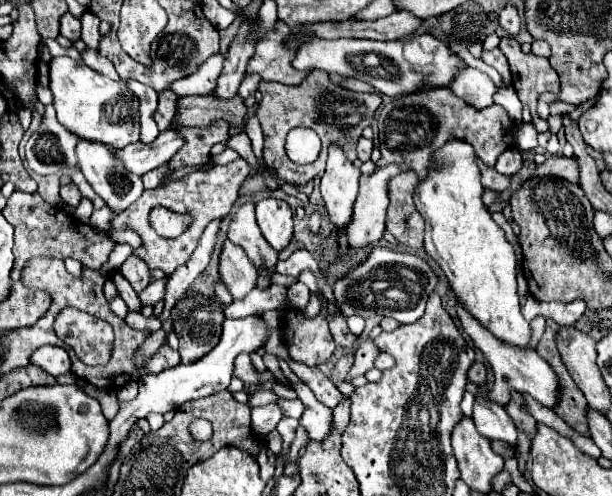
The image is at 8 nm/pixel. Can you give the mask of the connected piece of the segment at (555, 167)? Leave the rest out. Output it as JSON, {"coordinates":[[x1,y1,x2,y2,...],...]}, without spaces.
{"coordinates":[[550,157,542,165,538,165,534,175,558,175,562,179,568,179,570,183,578,183,580,171,572,157]]}

